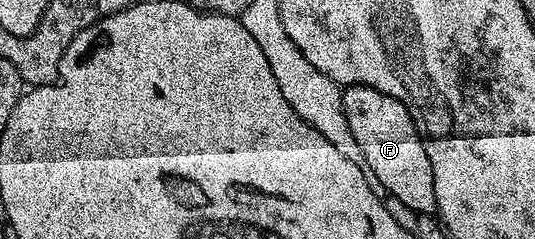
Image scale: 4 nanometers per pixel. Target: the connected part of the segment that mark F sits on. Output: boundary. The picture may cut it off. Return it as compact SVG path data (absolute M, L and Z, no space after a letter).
M351 84L342 91L341 109L347 126L351 126L352 137L363 152L368 175L379 188L381 183L380 191L390 192L403 207L413 212L436 213L431 158L427 158L427 150L419 138L419 130L415 130L407 106L403 106L399 98L391 98L391 94L383 94L371 86Z

